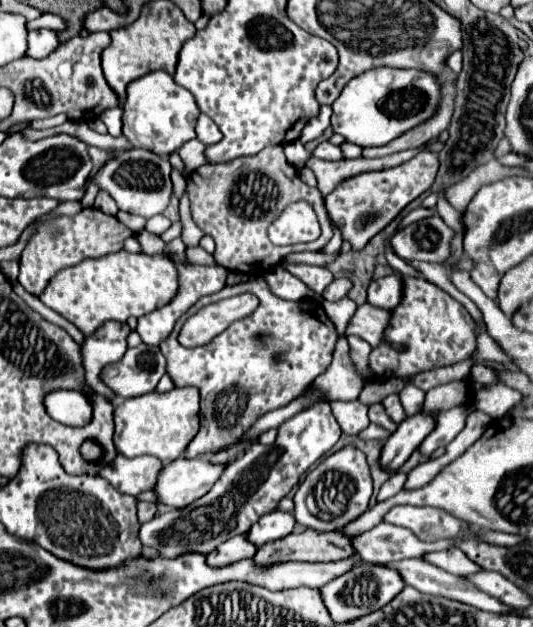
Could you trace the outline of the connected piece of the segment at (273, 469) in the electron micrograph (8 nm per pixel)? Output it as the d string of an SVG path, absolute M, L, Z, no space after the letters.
M327 402L311 404L311 408L297 412L293 418L285 420L279 426L279 436L273 446L249 446L243 456L239 456L235 462L231 462L225 468L219 482L203 498L195 500L187 508L173 508L161 516L155 516L147 524L141 524L141 530L139 530L141 544L155 548L157 554L163 558L183 556L183 552L201 552L203 556L209 554L211 550L215 550L219 544L227 542L229 538L245 534L263 514L273 512L277 508L277 502L289 494L289 490L301 480L301 476L313 464L317 464L317 460L325 452L329 452L333 448L333 444L339 440L339 436L341 436L341 428L339 428L335 416L331 416L329 404Z

